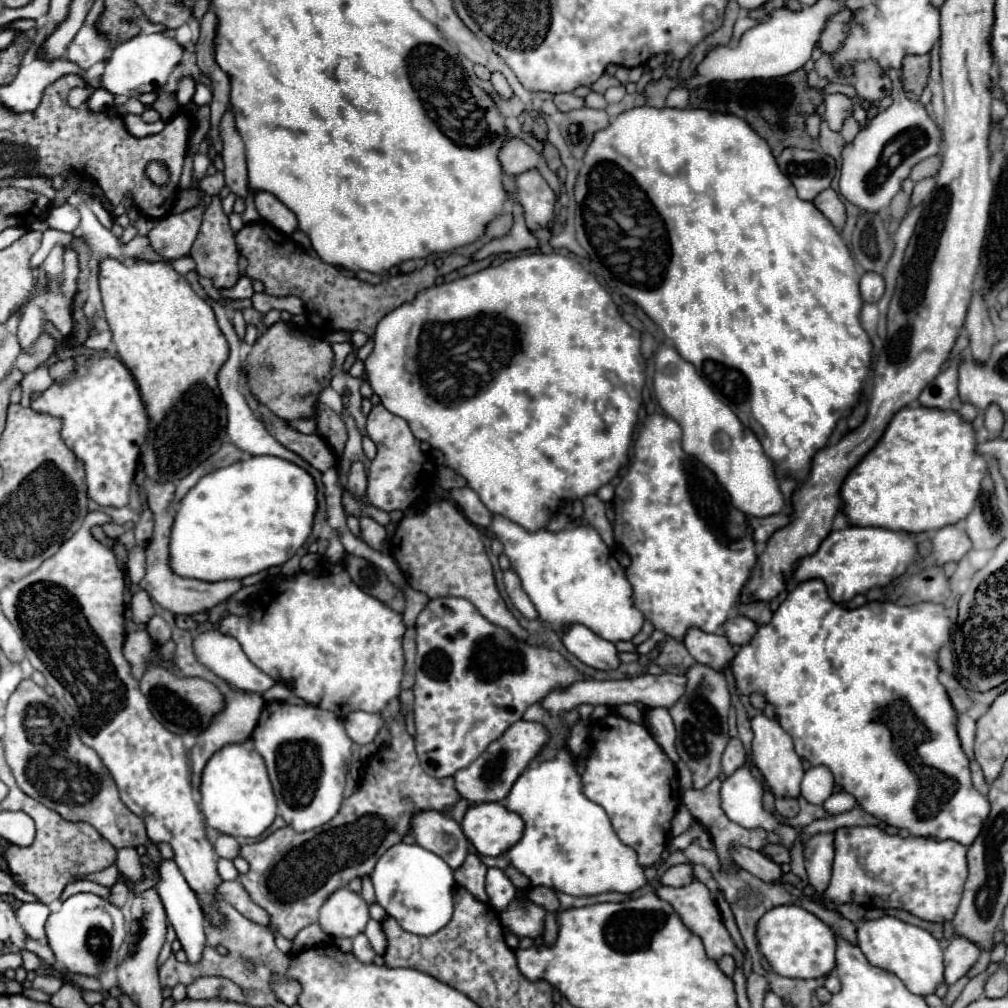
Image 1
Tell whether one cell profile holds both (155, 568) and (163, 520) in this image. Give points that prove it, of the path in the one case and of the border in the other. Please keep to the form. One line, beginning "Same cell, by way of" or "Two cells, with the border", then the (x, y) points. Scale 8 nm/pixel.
Same cell, by way of (159, 545)

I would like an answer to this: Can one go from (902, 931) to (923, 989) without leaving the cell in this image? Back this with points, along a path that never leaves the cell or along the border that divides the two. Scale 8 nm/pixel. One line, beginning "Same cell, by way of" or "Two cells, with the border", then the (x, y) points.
Same cell, by way of (917, 973)

